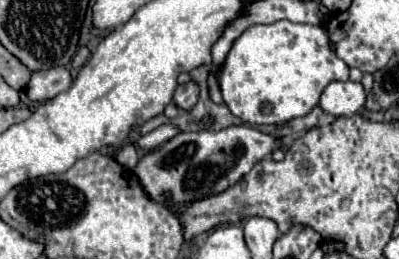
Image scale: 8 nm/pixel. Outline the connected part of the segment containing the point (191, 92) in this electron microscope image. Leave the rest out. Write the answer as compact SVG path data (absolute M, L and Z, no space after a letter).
M188 82L188 84L180 84L174 92L174 104L182 110L190 110L198 100L198 84L196 82Z

